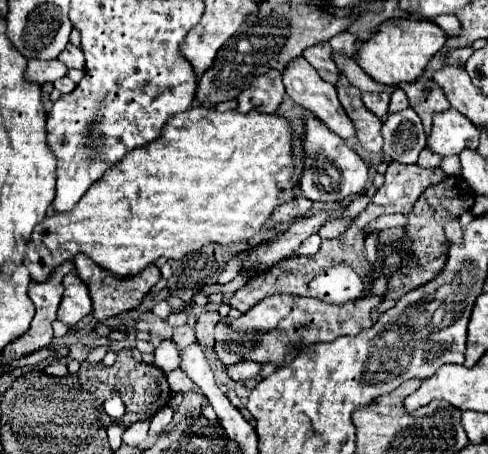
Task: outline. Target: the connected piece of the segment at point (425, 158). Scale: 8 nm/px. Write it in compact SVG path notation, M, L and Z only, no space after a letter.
M426 148L420 152L420 158L418 158L418 164L424 166L424 168L438 168L442 164L442 156L436 154L436 152L428 152Z

